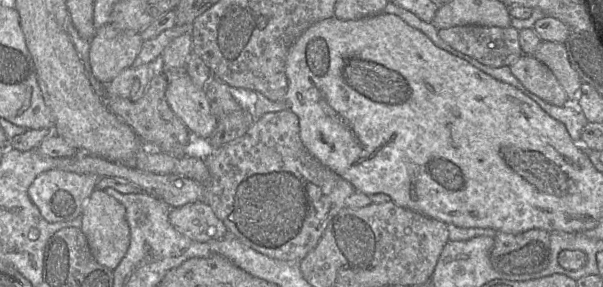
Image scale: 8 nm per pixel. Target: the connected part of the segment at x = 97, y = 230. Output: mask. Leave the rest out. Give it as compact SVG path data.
M95 189L87 199L81 213L81 230L86 236L96 261L114 270L124 258L130 245L130 229L125 207L104 190Z

